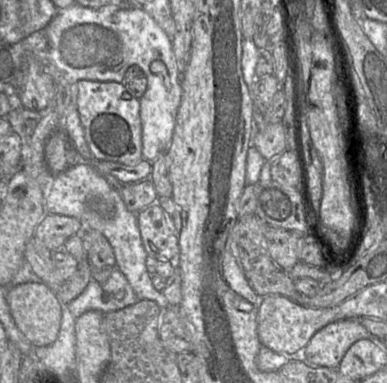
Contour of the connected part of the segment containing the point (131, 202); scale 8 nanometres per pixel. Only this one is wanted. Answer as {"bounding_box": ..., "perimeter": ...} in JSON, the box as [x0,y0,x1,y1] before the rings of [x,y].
{"bounding_box":[105,176,158,215],"perimeter":[[[105,176],[105,178],[119,192],[127,209],[135,215],[158,201],[155,187],[150,179],[121,183],[112,176]]]}

